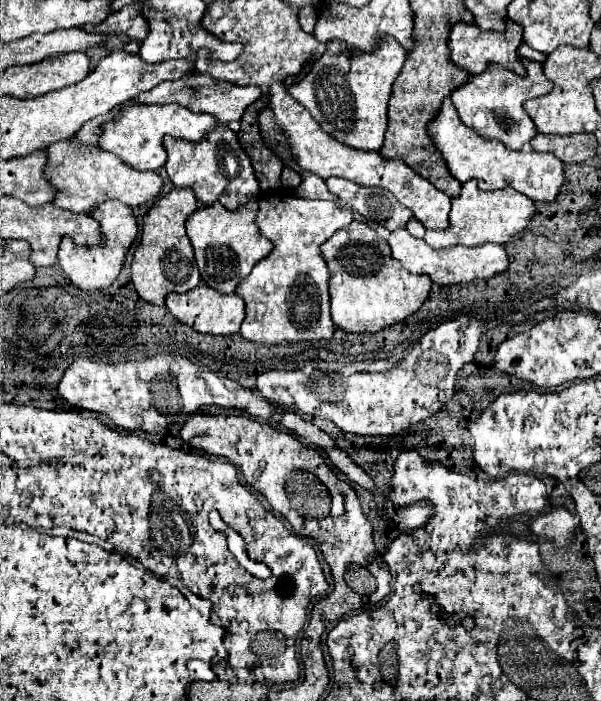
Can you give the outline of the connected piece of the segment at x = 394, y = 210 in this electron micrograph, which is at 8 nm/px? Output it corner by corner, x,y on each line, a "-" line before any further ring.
328,178
326,184
328,190
334,196
338,196
344,204
348,204
354,212
370,220
370,224
382,226
390,232
398,228
406,228
412,216
412,212
406,206
398,204
398,200
382,188
358,186
344,178

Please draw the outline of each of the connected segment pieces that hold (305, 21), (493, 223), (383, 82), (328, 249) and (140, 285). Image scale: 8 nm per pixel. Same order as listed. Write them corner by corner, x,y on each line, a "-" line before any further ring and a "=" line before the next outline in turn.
302,6
302,10
298,12
298,18
300,18
300,26
304,32
312,32
314,30
314,24
318,20
318,12
314,6
=
468,180
466,184
462,184
460,196
452,200
452,212
450,212
452,226
446,230
426,230
424,240
432,248
450,248
456,244
482,246
486,242
504,246
504,244
514,242
514,238
526,230
526,226
530,224
534,216
534,210
536,210
534,200
530,200
528,196
512,188
504,188
496,192
482,192
476,186
476,180
=
394,38
380,40
378,50
372,54
346,48
342,42
334,40
328,44
326,52
312,66
312,70
298,84
290,86
290,96
312,114
326,134
338,138
338,142
374,152
380,150
384,142
388,126
388,100
392,84
402,72
404,60
406,50
=
354,220
350,226
338,230
330,240
326,240
320,250
332,272
332,320
344,332
376,334
386,330
418,312
430,294
432,280
428,276
414,276
406,272
400,262
390,256
388,242
366,222
=
174,188
166,196
160,196
144,216
142,240
132,260
132,282
142,300
162,306
170,292
188,292
200,286
200,272
184,228
186,218
198,208
196,202
198,200
190,188

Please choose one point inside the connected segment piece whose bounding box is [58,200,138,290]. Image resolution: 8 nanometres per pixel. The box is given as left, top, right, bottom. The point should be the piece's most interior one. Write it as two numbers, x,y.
96,267

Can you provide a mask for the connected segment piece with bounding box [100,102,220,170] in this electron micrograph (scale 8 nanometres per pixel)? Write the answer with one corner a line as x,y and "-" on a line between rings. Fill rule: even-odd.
124,104
118,118
110,120
102,132
100,146
122,158
134,170
158,170
166,164
166,150
164,150
164,136
182,138
188,142
202,140
208,132
218,128
220,122
210,114
196,114
178,104
164,104
164,106
146,106
146,104

